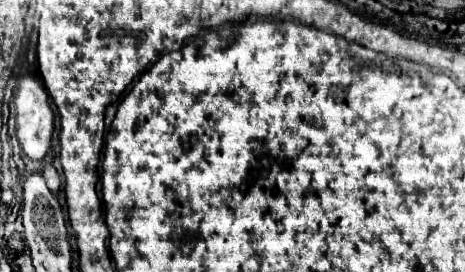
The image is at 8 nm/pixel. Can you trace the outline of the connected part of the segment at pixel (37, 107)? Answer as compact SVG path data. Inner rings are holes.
M24 76L18 84L16 94L16 134L26 156L40 160L50 150L50 140L54 132L54 112L50 108L50 98L44 86L32 78Z

